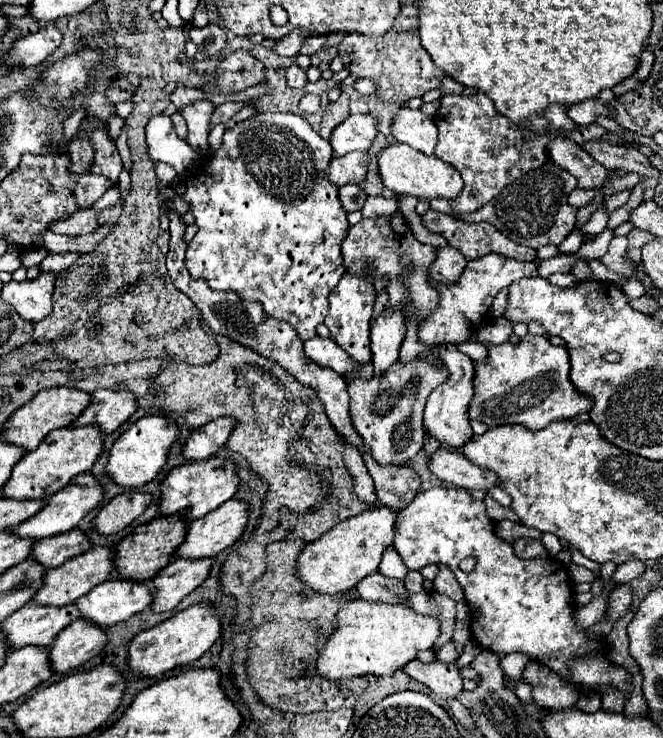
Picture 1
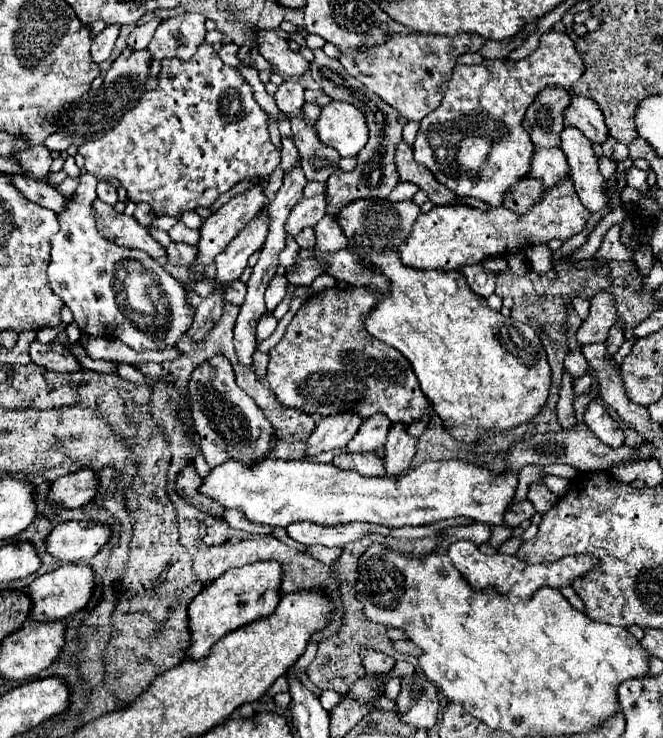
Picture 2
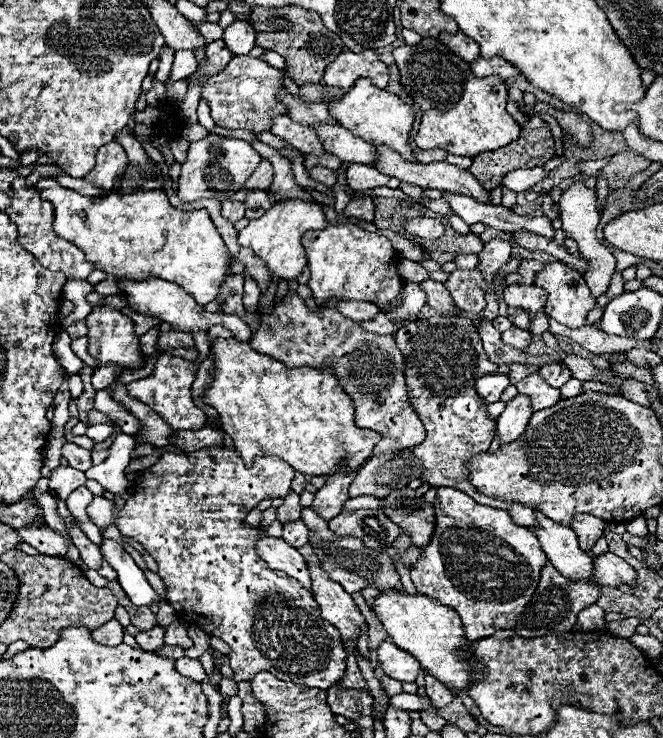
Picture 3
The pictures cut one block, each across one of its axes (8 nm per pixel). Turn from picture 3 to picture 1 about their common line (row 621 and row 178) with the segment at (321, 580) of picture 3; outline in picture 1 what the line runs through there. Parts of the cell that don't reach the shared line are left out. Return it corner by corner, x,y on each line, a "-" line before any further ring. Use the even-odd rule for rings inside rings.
352,152
340,158
332,158
326,170
326,178
340,186
360,184
366,178
366,152

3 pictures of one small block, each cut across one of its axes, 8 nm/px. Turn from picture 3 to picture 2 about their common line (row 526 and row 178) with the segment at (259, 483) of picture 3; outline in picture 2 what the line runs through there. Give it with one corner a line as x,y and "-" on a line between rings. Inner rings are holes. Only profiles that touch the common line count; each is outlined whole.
204,42
200,46
200,50
194,54
192,60
184,62
184,60
162,60
162,72
158,76
158,86
156,90
150,90
142,96
142,100
130,110
124,114
124,118
120,120
120,124
108,132
106,136
102,136
100,140
92,140
92,142
84,142
80,146
80,154
86,158
86,170
90,174
96,174
98,180
106,180
108,176
114,176
120,180
120,184
126,188
128,196
132,202
146,202
152,206
154,214
156,216
180,216
182,212
188,212
188,210
196,210
198,206
202,208
210,208
216,198
224,192
228,192
232,186
236,186
240,180
250,180
250,178
266,178
274,172
274,168
280,164
280,150
270,142
270,136
268,136
268,130
266,130
266,124
268,122
268,114
260,108
260,104
254,100
254,94
252,94
252,88
250,84
242,78
240,70
238,68
230,68
226,66
220,56
216,54
216,50
212,48
212,44

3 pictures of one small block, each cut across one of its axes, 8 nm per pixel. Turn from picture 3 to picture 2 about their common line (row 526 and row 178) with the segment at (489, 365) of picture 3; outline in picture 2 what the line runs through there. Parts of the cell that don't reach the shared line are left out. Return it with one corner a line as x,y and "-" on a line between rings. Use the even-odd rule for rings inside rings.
524,178
524,182
520,182
520,186
514,186
508,192
504,206
508,206
508,210
522,216
542,198
542,194
544,194
542,182
536,182
534,178

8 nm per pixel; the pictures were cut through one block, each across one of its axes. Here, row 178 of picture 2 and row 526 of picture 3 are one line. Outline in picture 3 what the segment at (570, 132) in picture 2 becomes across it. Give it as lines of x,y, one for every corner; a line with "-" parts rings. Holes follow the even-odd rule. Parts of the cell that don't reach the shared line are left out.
576,514
574,522
572,522
572,530
576,532
580,548
584,552
592,550
592,546
604,536
604,524
606,524
604,520
594,518
590,514

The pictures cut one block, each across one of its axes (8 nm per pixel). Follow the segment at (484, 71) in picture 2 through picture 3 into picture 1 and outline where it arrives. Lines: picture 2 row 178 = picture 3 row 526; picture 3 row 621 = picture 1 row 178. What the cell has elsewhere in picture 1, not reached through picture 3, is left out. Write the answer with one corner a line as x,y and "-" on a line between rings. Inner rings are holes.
476,92
474,96
442,96
442,106
438,108
434,122
438,126
438,144
434,154
452,164
462,180
464,190
456,200
450,200
452,214
462,216
470,214
478,208
482,208
488,200
492,200
506,184
512,184
516,178
524,176
526,172
540,168
548,160
548,144
556,140
554,132
574,132
576,122
568,118
568,108
552,102
540,116
548,118
550,124
542,132
530,132
526,130
526,124
530,120
522,120
520,124
510,122
506,116
502,116
490,98
486,98
484,92
-
472,200
472,202
466,202

